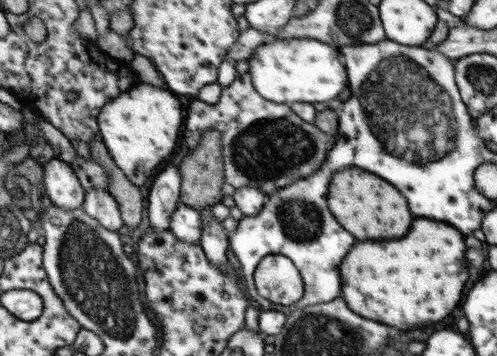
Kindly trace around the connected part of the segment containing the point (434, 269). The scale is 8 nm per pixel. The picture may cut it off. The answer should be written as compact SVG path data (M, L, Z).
M416 219L416 227L408 231L406 237L396 241L360 241L348 251L348 259L344 259L344 267L339 267L340 275L344 275L344 295L348 299L348 307L356 311L356 315L364 315L366 319L380 319L380 323L388 323L396 329L416 329L426 323L442 321L462 299L464 285L468 281L468 267L464 261L464 239L460 231L446 223Z

